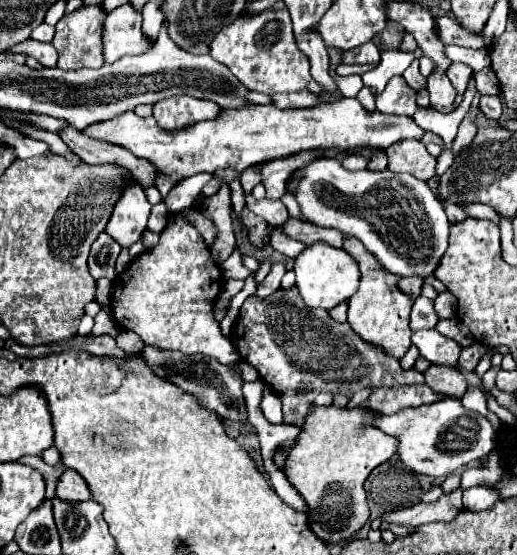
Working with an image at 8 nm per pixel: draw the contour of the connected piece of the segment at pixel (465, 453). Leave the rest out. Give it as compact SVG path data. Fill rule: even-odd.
M445 398L427 406L399 410L391 416L375 416L371 424L385 434L397 438L399 460L409 470L435 478L453 474L457 468L487 456L497 446L497 436L491 422L485 416L469 414L461 406L461 402L453 398ZM469 416L473 416L471 422Z

